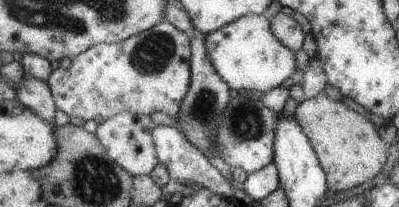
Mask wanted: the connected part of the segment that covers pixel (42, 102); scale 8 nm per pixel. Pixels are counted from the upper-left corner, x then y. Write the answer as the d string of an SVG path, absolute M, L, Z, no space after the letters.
M22 77L16 89L16 97L20 103L40 115L44 121L54 122L57 107L47 81Z

